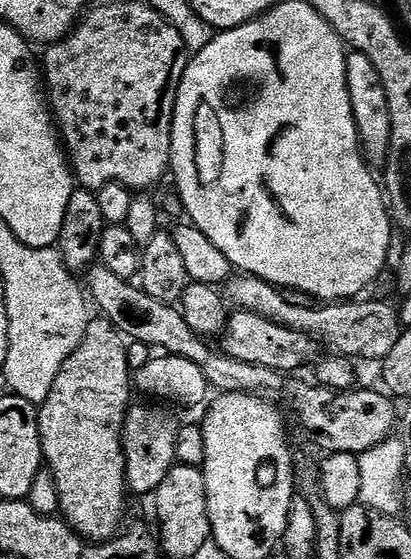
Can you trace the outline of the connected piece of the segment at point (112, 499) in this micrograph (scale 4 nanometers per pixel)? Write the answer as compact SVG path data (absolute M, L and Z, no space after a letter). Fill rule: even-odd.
M103 317L89 318L88 328L78 349L70 353L58 377L54 377L50 397L46 397L46 401L38 407L44 463L58 491L59 514L69 527L73 527L89 541L107 541L121 530L124 494L128 495L130 491L123 453L123 425L133 402L132 393L134 394L134 372L127 365L124 336L110 320Z

